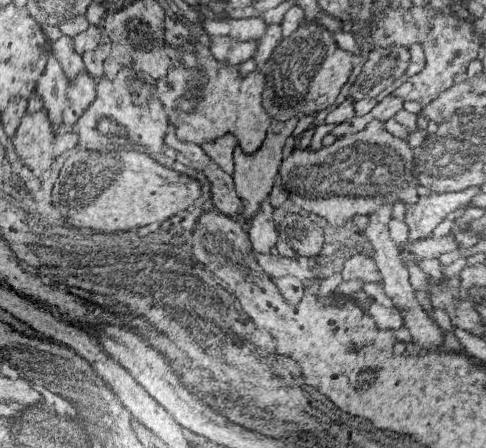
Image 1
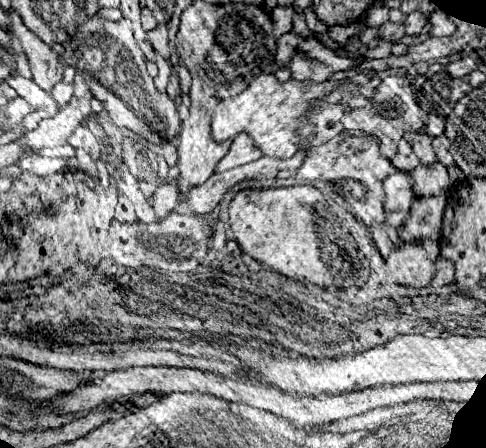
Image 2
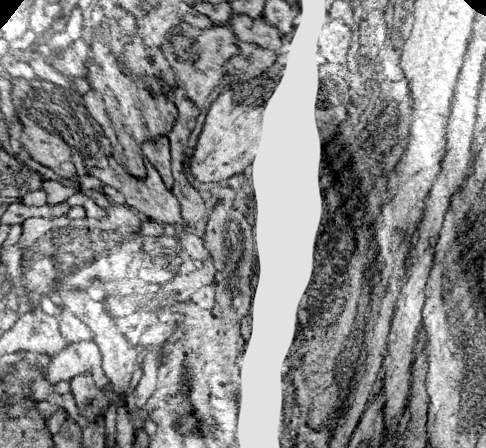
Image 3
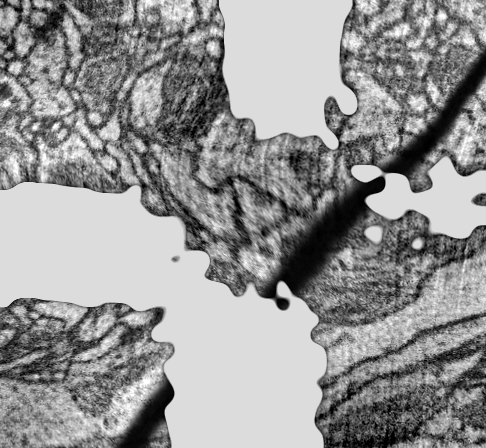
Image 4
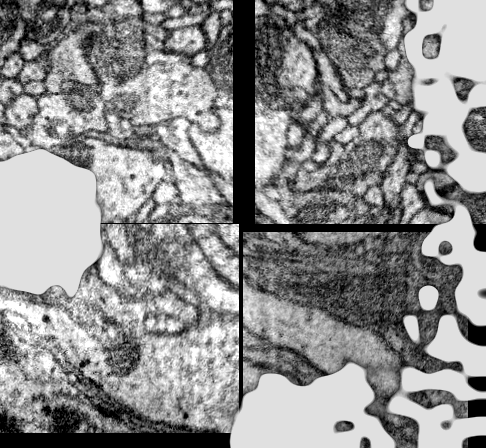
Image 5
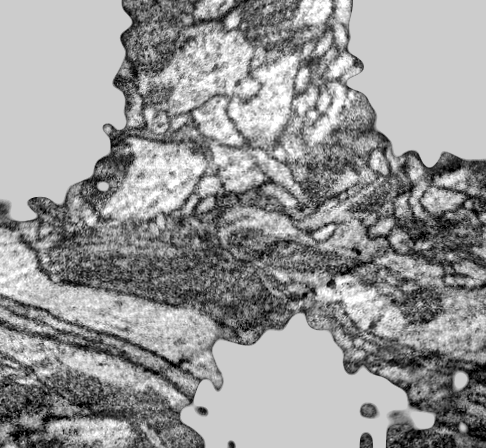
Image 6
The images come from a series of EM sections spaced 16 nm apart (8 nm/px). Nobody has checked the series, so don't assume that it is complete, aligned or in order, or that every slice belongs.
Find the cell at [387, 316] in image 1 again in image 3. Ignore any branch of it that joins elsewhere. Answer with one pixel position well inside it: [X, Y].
[145, 388]

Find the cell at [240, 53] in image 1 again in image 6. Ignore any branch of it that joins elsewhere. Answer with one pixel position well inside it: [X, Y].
[218, 3]

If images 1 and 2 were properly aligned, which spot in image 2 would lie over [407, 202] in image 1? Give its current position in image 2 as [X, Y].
[64, 66]

